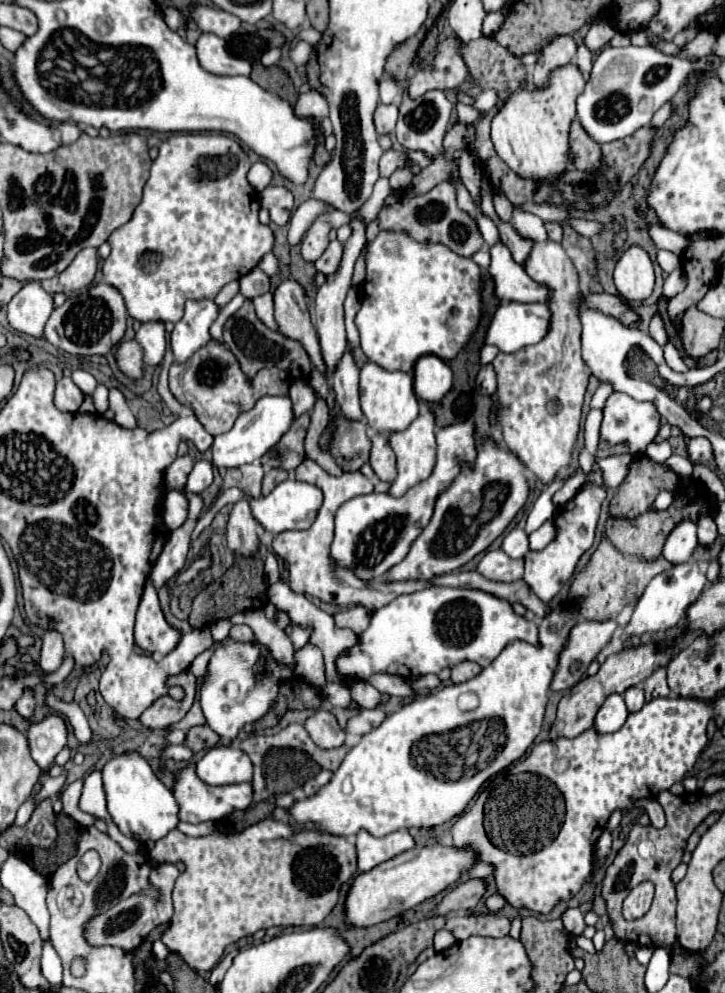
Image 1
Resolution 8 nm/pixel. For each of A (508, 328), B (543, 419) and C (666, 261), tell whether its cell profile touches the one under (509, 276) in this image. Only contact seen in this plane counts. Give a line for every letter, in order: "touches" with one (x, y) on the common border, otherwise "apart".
A: touches (522, 303)
B: touches (536, 282)
C: apart

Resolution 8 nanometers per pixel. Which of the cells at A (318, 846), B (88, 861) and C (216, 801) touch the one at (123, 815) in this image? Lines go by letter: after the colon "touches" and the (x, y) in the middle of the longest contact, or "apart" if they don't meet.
A: touches (166, 834)
B: apart
C: touches (176, 801)

